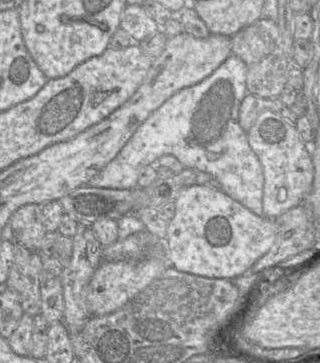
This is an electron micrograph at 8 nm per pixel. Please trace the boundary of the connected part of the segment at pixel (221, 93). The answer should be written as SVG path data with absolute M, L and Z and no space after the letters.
M231 53L228 58L207 78L202 80L201 82L182 88L173 94L169 99L167 99L159 108L154 110L148 118L137 128L131 138L126 142L117 156L111 160L99 173L97 173L94 177L90 179L88 182L88 186L98 187L98 188L111 188L111 189L134 189L138 186L138 175L139 171L143 166L150 165L159 157L163 155L173 155L176 157L184 167L192 168L194 170L201 170L203 172L207 172L212 175L214 178L218 180L221 185L221 190L230 196L232 199L238 201L254 214L258 216L264 216L263 207L262 207L262 197L263 197L263 186L264 186L264 176L262 166L257 155L254 153L252 148L249 145L247 132L243 130L239 123L239 108L242 100L247 94L247 85L246 85L246 75L247 75L247 67L244 61L238 57L237 55Z

